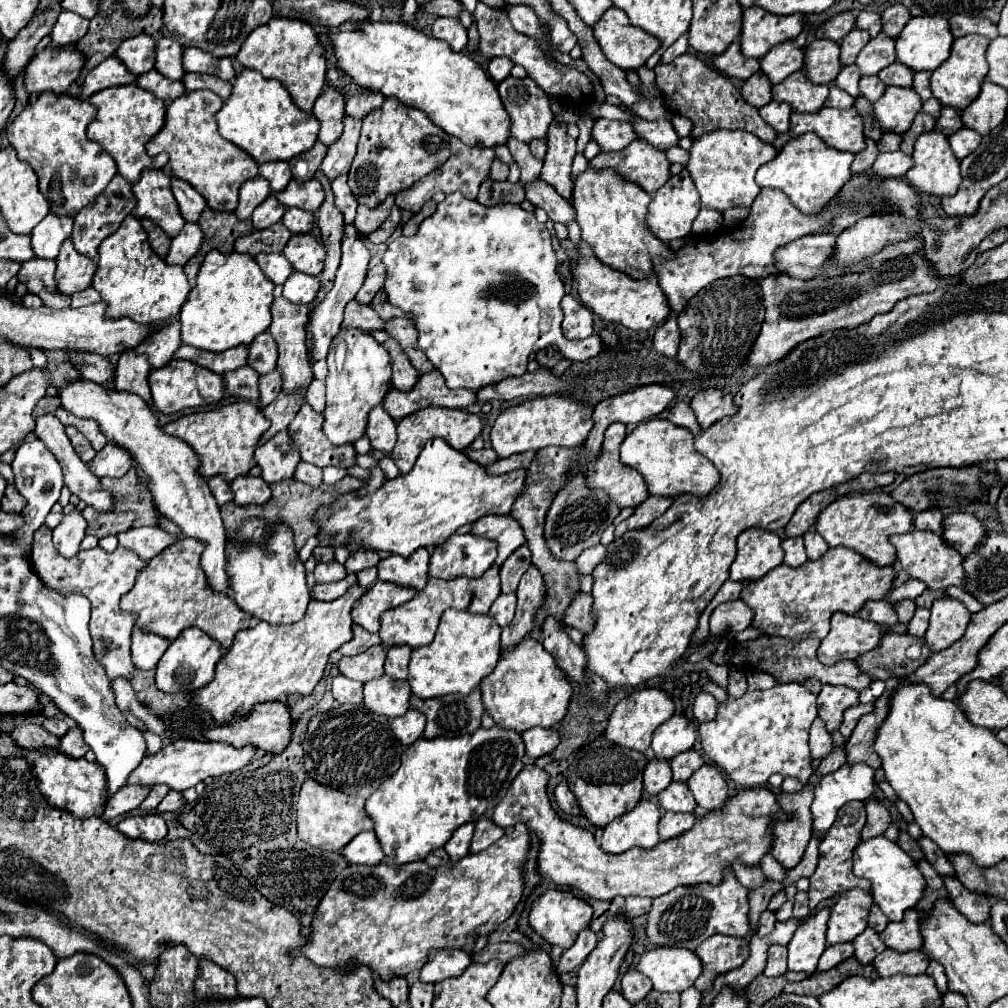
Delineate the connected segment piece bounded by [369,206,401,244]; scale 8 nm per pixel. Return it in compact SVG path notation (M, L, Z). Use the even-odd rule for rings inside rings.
M395 206L393 210L391 210L391 214L389 214L389 218L375 230L375 232L371 232L369 234L369 240L373 242L373 244L379 244L379 242L387 242L389 240L389 236L395 232L395 228L399 226L399 218L401 218L401 214L399 214L399 208Z

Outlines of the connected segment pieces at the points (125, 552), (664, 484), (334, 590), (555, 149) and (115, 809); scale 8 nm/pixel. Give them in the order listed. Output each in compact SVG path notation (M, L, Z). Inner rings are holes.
M41 526L35 534L33 554L31 554L33 570L37 570L37 576L53 590L61 590L61 594L83 594L91 600L91 638L93 638L93 654L95 660L103 666L105 676L109 682L115 678L131 680L137 672L133 660L131 660L131 632L137 622L135 614L123 612L119 608L119 600L123 594L127 594L133 584L135 576L145 570L147 560L139 558L137 552L129 548L117 548L115 552L105 552L103 548L91 548L91 550L79 550L75 558L63 558L57 548L51 542L51 528Z
M677 402L669 410L667 418L671 422L665 418L661 418L661 420L651 418L649 422L639 424L621 444L621 462L635 468L645 478L645 484L647 484L647 490L651 496L677 498L681 494L693 494L693 496L703 498L719 484L721 474L693 446L693 438L701 434L699 422L687 402ZM673 424L677 424L677 426L673 426ZM679 426L683 426L683 428L679 428Z
M349 574L349 576L345 576L343 580L339 580L339 582L329 582L329 584L315 584L313 586L313 596L317 598L317 600L325 600L325 602L329 602L329 600L335 600L335 598L339 598L339 596L343 596L345 592L347 592L347 588L349 586L353 586L357 582L357 576L355 574Z
M553 122L547 132L547 156L543 160L541 180L551 184L563 198L571 198L573 192L573 180L571 180L571 162L577 152L575 140L567 136L565 124Z
M129 784L129 786L123 786L117 794L113 794L105 806L105 812L103 812L103 818L105 820L111 820L115 816L121 816L121 814L127 814L135 808L139 808L139 804L149 796L153 786L143 786L143 784Z

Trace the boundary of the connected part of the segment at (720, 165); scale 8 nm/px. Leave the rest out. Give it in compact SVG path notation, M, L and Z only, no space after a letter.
M713 130L693 138L687 172L697 192L701 194L701 210L697 220L693 222L693 234L705 234L709 230L715 230L717 224L721 224L719 220L715 220L719 218L715 214L723 214L727 208L751 206L761 190L755 184L755 172L759 170L759 166L771 162L775 154L777 150L771 148L771 144L759 140L755 134L749 134L745 130Z

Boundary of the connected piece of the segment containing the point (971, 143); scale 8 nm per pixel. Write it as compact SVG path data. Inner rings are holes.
M961 128L957 134L949 136L949 142L951 142L951 148L953 148L955 156L959 160L963 160L963 158L967 158L969 154L975 152L975 148L981 144L981 138L983 138L981 134L973 132L969 128Z

